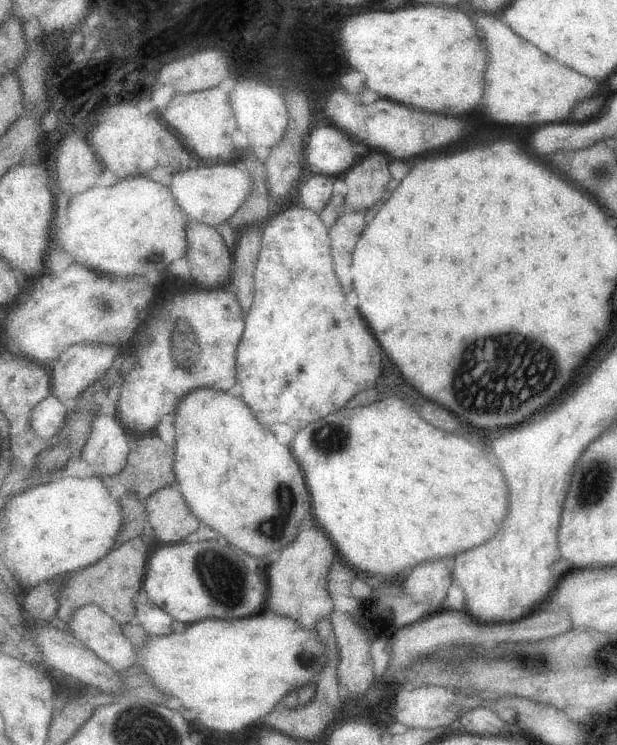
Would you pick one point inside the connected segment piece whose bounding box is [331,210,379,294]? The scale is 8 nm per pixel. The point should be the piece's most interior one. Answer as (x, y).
(346, 234)

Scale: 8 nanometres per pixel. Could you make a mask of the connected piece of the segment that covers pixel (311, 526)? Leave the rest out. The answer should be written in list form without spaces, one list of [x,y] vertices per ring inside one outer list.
[[[309,520],[297,538],[293,546],[283,550],[279,556],[277,564],[271,564],[269,570],[269,602],[267,602],[267,612],[281,614],[281,616],[291,616],[299,622],[303,622],[309,630],[317,630],[317,622],[323,618],[329,618],[337,608],[335,608],[335,596],[329,590],[331,582],[331,568],[339,556],[335,552],[337,546],[333,544],[333,538],[327,536],[327,532],[319,526],[319,522]]]

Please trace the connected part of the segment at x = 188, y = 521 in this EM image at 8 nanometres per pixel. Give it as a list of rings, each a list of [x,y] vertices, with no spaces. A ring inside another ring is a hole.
[[[167,486],[155,492],[149,500],[149,524],[155,530],[155,540],[171,544],[183,544],[187,536],[201,530],[203,522],[193,514],[185,494],[179,486]]]

